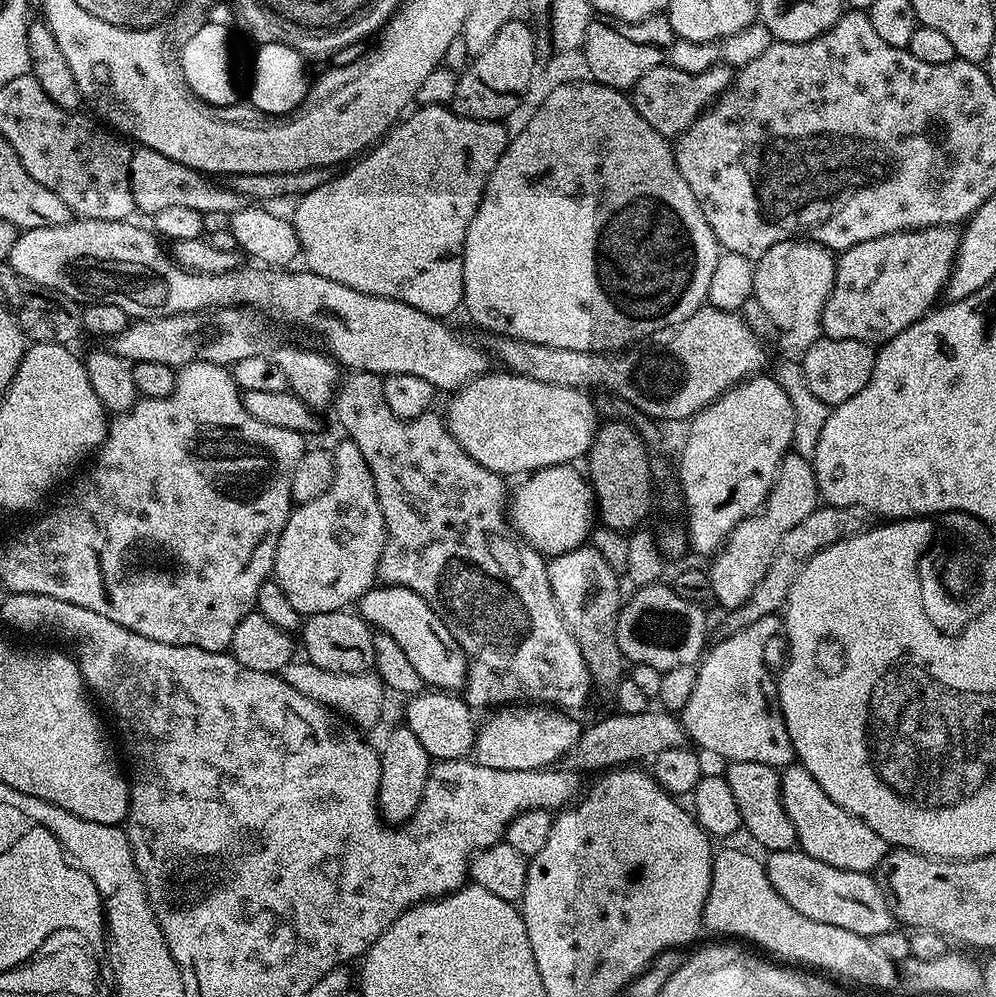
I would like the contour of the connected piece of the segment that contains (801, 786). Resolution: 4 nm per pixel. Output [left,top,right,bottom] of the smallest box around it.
[780,762,890,873]

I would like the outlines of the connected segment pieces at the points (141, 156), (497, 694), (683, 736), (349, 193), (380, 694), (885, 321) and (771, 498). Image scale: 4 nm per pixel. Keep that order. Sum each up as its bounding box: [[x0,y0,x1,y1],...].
[[130,147,245,214],[334,372,594,710],[559,710,689,774],[294,104,510,318],[278,658,386,729],[819,224,960,346],[706,450,821,610]]

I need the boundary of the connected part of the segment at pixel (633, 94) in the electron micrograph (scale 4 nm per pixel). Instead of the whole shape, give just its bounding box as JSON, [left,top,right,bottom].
[630,62,733,138]

